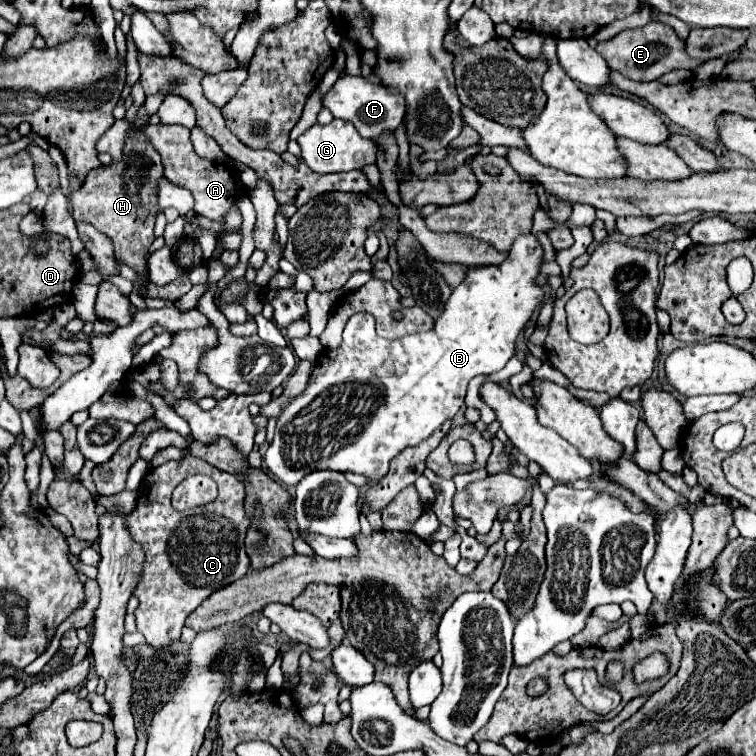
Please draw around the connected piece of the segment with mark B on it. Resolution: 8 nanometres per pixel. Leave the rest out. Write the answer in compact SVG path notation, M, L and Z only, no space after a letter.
M529 232L529 234L521 234L513 246L509 248L507 252L507 258L505 262L501 264L493 264L493 266L473 266L467 270L463 282L453 290L451 298L447 300L445 304L445 310L443 314L435 320L435 328L431 332L425 332L425 334L411 334L411 336L403 336L399 340L385 340L385 338L379 338L377 332L375 332L375 322L371 316L365 316L365 314L353 314L343 330L343 342L337 350L323 350L319 354L319 358L315 360L315 370L309 378L309 384L305 388L305 392L295 398L291 404L287 404L283 408L283 414L281 418L277 420L277 428L275 428L275 438L273 442L269 444L263 460L265 460L265 466L269 468L269 472L283 484L297 484L305 474L313 472L313 470L325 470L325 468L331 468L331 470L337 470L337 472L355 472L355 474L363 474L371 480L381 480L387 470L389 470L389 462L405 448L409 446L415 446L417 442L429 438L445 420L451 420L457 410L463 406L463 398L465 398L465 392L467 392L467 384L473 376L479 376L479 374L493 374L497 370L501 370L507 360L515 354L515 340L519 336L519 332L525 328L525 324L531 320L531 316L541 308L543 304L543 298L545 298L545 292L543 292L543 286L537 284L537 276L541 274L541 264L543 264L543 246L539 244L539 240Z

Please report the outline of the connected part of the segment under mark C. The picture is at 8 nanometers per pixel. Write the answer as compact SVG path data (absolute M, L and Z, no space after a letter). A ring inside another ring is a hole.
M183 448L181 460L165 462L145 474L139 486L137 506L125 516L125 522L131 538L145 550L145 562L141 564L141 574L133 590L133 596L139 600L135 618L137 630L155 650L179 640L187 616L209 598L209 594L247 574L249 558L243 540L249 520L243 510L243 498L245 488L239 480L205 460L195 458L189 448ZM191 474L213 474L213 480L219 486L219 496L207 506L177 512L171 506L171 492Z

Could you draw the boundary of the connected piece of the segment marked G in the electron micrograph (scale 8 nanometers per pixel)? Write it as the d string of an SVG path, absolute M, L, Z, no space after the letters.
M333 120L327 126L313 124L307 132L303 132L297 138L297 142L301 146L303 162L319 174L335 174L335 172L349 172L349 170L363 168L363 166L375 162L375 152L377 152L375 142L361 138L355 130L355 126L345 120Z

